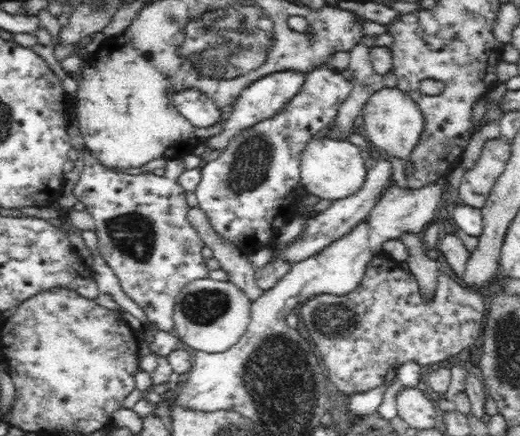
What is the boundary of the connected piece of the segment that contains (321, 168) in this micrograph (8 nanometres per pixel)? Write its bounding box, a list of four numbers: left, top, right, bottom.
[300,138,367,201]

